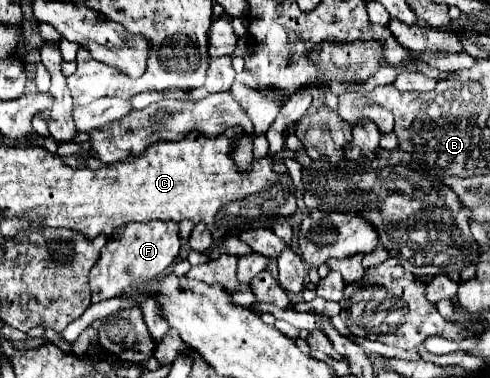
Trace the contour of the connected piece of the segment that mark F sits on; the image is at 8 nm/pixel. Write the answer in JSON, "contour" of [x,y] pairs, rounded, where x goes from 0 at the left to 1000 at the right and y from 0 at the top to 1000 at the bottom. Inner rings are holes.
{"contour":[[[304,585],[304,590],[271,590],[251,601],[247,622],[222,638],[222,648],[210,653],[202,696],[182,722],[182,765],[186,765],[186,796],[210,796],[227,791],[235,780],[251,780],[271,770],[271,759],[300,754],[316,743],[329,722],[345,712],[345,701],[357,690],[369,638],[365,638],[365,601],[361,590],[324,590],[324,585]]]}

